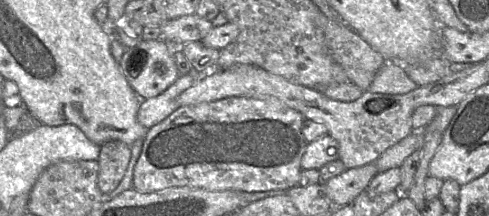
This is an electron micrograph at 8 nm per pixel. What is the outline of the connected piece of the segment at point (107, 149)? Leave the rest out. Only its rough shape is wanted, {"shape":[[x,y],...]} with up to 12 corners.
{"shape":[[101,145],[98,187],[111,193],[120,184],[131,146]]}

